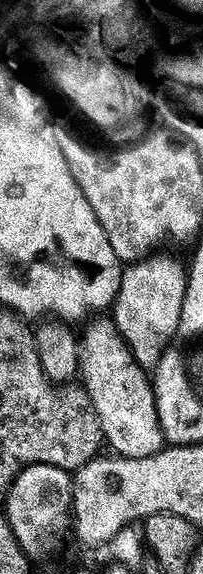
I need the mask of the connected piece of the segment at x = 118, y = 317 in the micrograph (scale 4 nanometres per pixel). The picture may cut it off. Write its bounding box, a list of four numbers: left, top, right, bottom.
[111,254,187,344]

